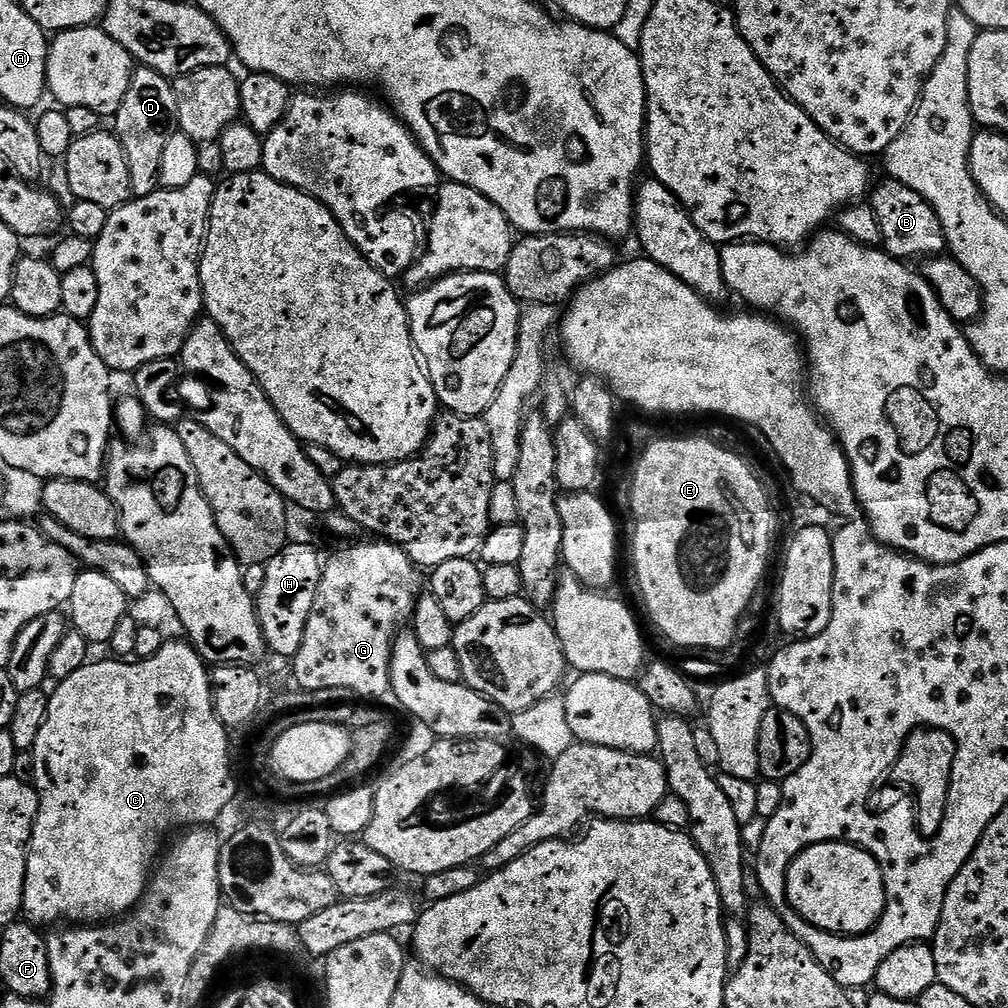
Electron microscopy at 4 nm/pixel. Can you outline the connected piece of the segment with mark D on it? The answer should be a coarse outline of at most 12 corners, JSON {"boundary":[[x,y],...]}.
{"boundary":[[137,67],[114,117],[133,197],[160,188],[176,89]]}

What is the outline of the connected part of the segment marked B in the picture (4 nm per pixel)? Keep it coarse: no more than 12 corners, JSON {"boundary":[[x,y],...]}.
{"boundary":[[884,178],[870,192],[889,256],[941,255],[932,204]]}

